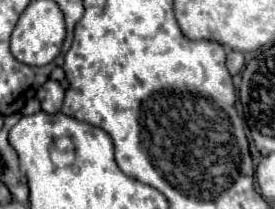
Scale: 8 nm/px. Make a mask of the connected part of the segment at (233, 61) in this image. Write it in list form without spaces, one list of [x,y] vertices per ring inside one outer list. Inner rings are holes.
[[[227,50],[227,70],[229,74],[239,74],[245,66],[245,60],[243,60],[243,54],[241,52],[235,52],[235,50]]]

